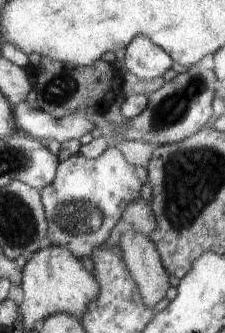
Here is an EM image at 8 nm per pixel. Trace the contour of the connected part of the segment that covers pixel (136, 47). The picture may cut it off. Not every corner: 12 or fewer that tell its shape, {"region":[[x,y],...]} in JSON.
{"region":[[143,35],[127,45],[122,72],[157,79],[171,55]]}

